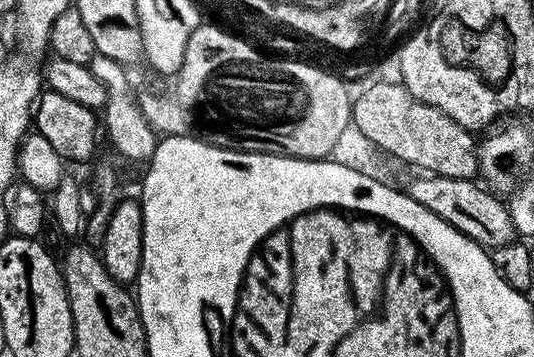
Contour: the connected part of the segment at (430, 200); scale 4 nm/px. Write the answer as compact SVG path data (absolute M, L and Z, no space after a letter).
M442 175L418 176L406 185L406 194L425 208L431 209L453 228L459 229L465 236L491 251L514 242L517 234L512 210L499 195L470 179L447 178Z

